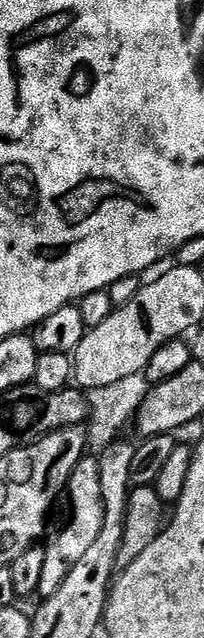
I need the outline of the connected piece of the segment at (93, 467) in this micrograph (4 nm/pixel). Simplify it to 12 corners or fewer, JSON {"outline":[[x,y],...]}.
{"outline":[[99,459],[74,466],[68,521],[43,545],[41,597],[56,593],[102,530]]}

